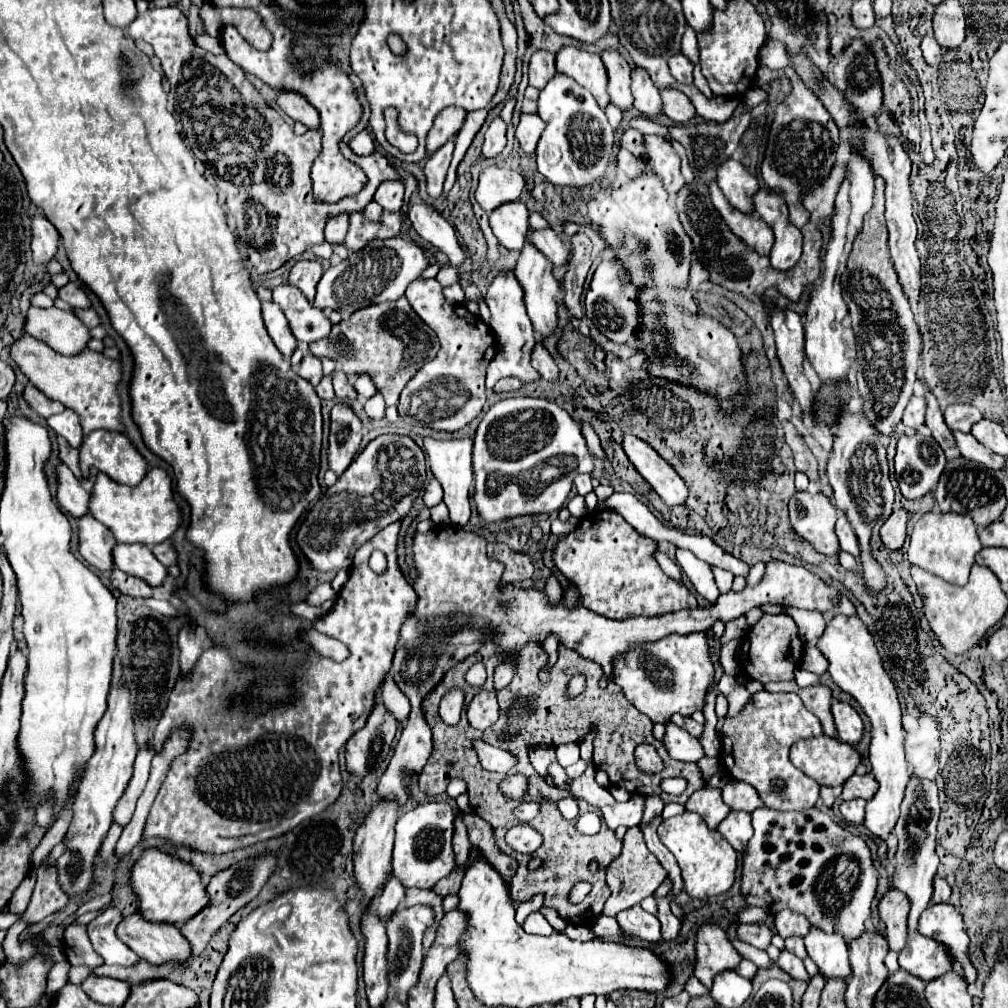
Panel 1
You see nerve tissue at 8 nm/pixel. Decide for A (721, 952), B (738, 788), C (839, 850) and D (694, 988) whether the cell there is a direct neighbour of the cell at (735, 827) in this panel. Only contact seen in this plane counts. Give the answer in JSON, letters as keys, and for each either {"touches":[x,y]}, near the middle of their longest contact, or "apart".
{"A":"apart","B":{"touches":[741,810]},"C":{"touches":[751,835]},"D":"apart"}

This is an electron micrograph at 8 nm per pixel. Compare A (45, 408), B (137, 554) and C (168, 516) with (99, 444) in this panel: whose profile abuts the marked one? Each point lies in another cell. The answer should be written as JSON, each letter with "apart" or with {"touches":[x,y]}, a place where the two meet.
{"A":"apart","B":"apart","C":{"touches":[121,483]}}

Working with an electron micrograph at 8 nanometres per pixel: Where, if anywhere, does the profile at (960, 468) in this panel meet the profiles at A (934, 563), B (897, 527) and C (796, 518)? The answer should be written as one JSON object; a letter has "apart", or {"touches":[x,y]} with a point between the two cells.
{"A":{"touches":[959,513]},"B":"apart","C":"apart"}

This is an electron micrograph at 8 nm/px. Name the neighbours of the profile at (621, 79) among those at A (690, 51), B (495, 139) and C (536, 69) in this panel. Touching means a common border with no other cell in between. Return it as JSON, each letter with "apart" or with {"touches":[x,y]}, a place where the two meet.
{"A":"apart","B":"apart","C":"apart"}

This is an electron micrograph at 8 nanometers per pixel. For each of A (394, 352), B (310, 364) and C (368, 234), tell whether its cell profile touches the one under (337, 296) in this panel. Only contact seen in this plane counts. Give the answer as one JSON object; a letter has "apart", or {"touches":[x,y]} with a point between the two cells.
{"A":{"touches":[374,304]},"B":"apart","C":{"touches":[363,245]}}

